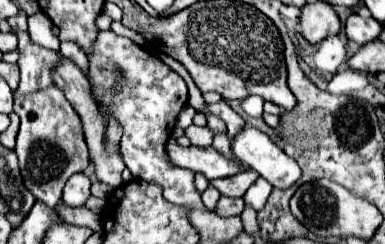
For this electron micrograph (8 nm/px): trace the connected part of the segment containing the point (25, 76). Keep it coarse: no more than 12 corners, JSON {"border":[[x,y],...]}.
{"border":[[18,33],[20,85],[28,95],[50,85],[58,53]]}

